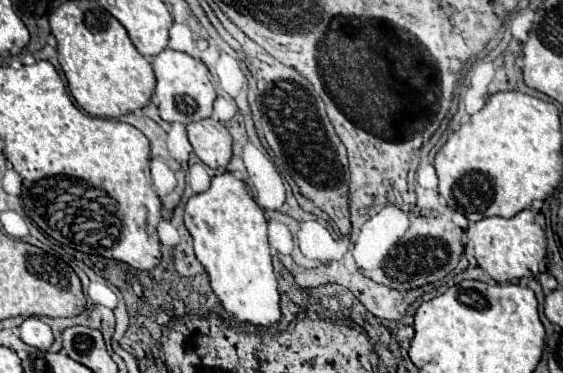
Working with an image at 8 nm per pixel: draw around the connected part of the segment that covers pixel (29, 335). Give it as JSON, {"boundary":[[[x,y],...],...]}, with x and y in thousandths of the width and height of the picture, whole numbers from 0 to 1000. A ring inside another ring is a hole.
{"boundary":[[[48,850],[34,877],[34,887],[37,887],[37,909],[69,941],[83,941],[94,925],[91,882],[66,850]]]}

